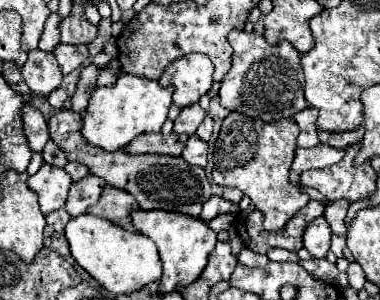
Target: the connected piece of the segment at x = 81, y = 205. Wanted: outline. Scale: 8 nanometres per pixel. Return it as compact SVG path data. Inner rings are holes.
M94 174L84 176L84 180L78 180L72 184L70 194L68 194L68 202L66 202L66 212L70 216L80 216L86 214L90 206L94 206L100 198L100 192L104 188L104 180L100 180Z

